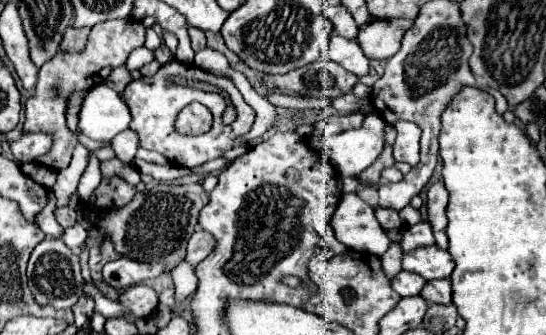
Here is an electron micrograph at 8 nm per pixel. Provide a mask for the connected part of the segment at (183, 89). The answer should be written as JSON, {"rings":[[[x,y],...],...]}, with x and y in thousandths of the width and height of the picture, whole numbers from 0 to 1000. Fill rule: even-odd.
{"rings":[[[322,179],[308,185],[304,197],[293,197],[293,209],[278,227],[278,233],[256,233],[256,239],[242,239],[227,281],[223,281],[227,304],[234,310],[238,334],[242,334],[242,388],[253,394],[256,406],[256,436],[267,442],[267,448],[282,448],[282,454],[293,454],[300,460],[315,490],[322,496],[341,496],[341,501],[355,501],[355,496],[366,496],[381,478],[392,478],[392,472],[403,472],[414,448],[425,442],[425,418],[440,400],[451,400],[458,382],[462,382],[462,364],[465,364],[465,328],[447,304],[443,281],[436,275],[436,263],[414,239],[414,233],[396,233],[388,221],[377,221],[370,209],[359,209],[352,197],[337,197]],[[363,215],[363,239],[370,245],[385,245],[392,257],[399,257],[403,269],[410,269],[421,293],[425,293],[425,316],[432,328],[432,364],[425,364],[425,376],[410,376],[407,370],[407,334],[410,334],[410,293],[403,281],[392,281],[392,275],[370,275],[370,269],[359,269],[359,263],[344,263],[344,257],[326,257],[326,251],[315,251],[304,239],[304,227],[315,221],[333,221],[333,227],[355,227]],[[352,304],[366,304],[374,310],[392,358],[388,358],[388,382],[366,406],[337,406],[322,388],[322,346],[326,334],[352,310]]]}

